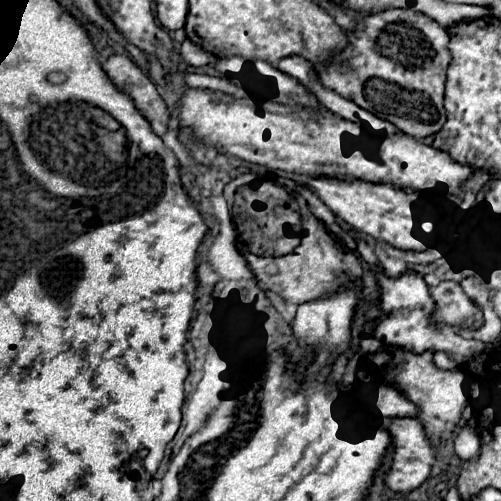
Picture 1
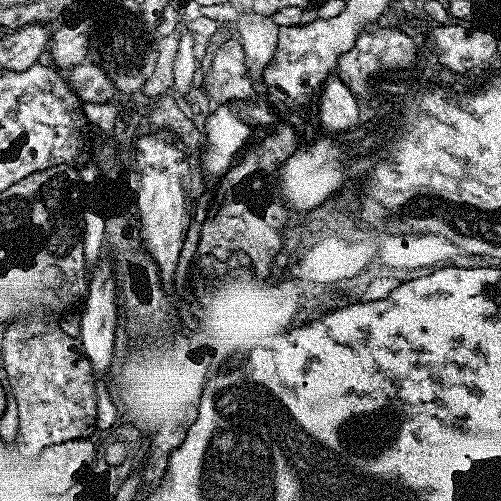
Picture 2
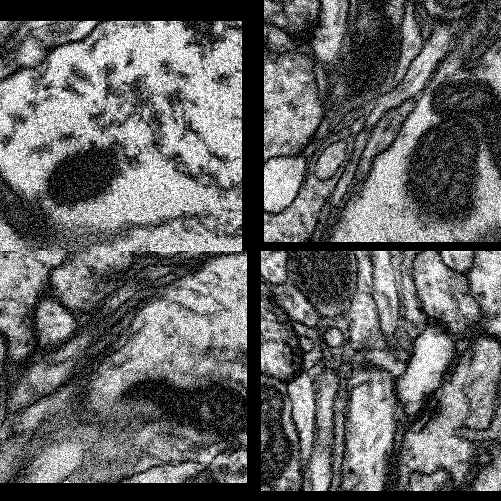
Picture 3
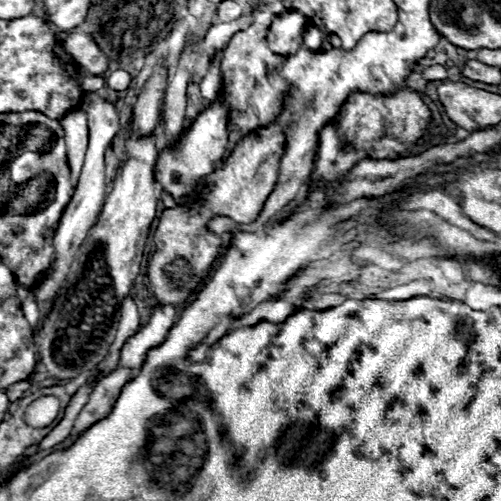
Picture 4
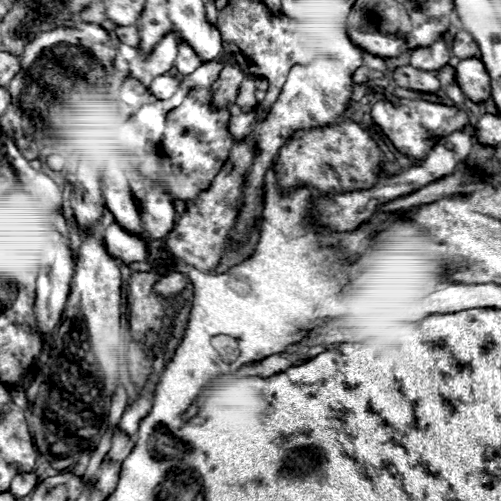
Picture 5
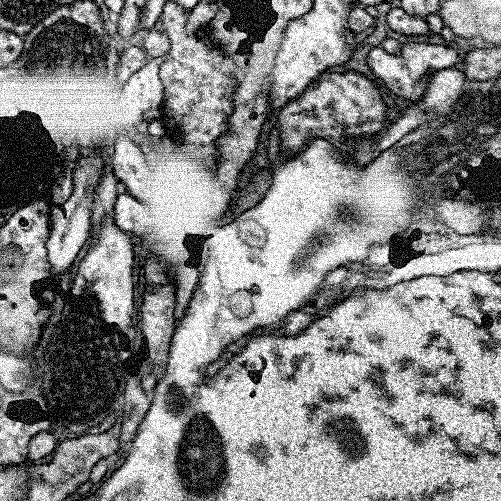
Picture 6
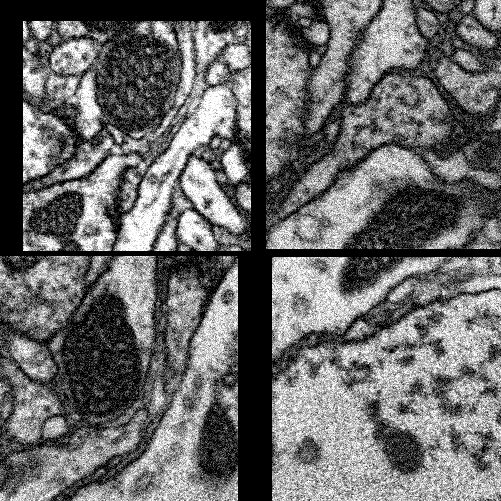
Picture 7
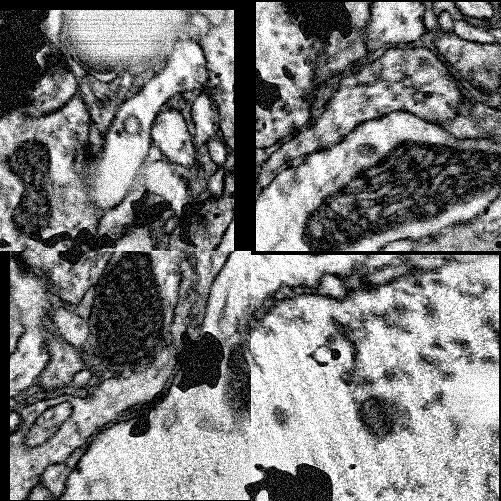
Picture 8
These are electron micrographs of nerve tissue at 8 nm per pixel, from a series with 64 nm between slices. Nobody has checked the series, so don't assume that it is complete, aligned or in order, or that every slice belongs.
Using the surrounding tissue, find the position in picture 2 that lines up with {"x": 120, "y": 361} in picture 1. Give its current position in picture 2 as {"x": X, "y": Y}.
{"x": 415, "y": 351}

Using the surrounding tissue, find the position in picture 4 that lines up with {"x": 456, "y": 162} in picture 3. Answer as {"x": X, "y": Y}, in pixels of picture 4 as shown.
{"x": 185, "y": 458}

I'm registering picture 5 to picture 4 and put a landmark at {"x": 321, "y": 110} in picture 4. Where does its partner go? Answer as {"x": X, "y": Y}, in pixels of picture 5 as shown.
{"x": 261, "y": 154}

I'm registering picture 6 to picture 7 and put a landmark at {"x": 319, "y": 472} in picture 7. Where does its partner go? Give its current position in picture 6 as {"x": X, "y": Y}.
{"x": 271, "y": 467}

